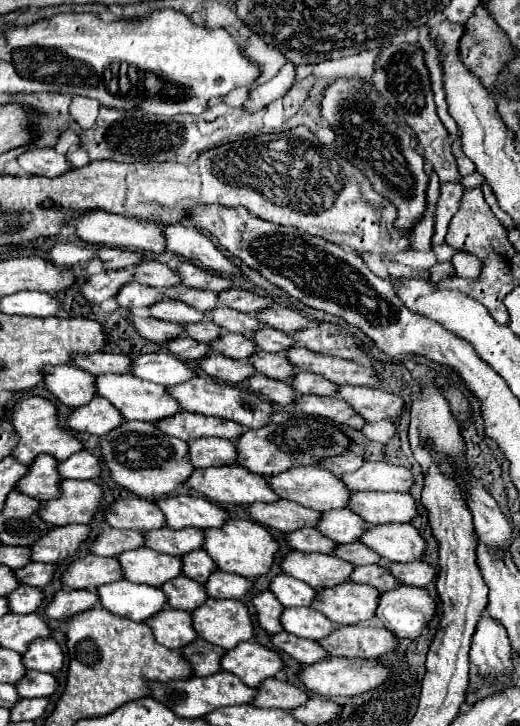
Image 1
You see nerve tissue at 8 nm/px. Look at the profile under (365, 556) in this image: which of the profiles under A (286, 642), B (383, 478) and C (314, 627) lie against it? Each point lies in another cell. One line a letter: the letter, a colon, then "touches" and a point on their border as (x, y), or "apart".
A: apart
B: apart
C: apart

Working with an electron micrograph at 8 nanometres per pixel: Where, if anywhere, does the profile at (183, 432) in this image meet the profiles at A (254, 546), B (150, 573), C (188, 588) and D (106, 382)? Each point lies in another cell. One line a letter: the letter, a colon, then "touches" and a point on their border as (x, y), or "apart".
A: apart
B: apart
C: apart
D: touches (166, 416)

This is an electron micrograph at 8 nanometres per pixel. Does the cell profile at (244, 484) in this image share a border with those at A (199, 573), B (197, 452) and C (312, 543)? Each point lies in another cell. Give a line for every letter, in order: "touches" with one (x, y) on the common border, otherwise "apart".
A: apart
B: touches (214, 465)
C: apart

